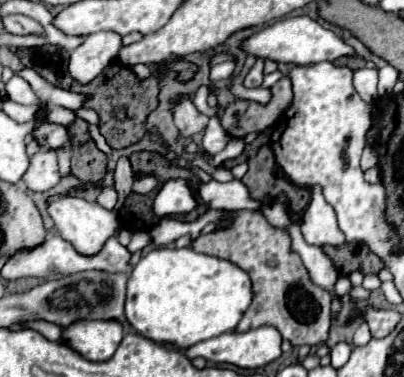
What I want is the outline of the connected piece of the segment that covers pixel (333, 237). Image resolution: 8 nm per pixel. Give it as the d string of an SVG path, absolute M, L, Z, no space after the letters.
M319 185L311 187L310 190L310 204L301 220L301 232L305 242L315 246L331 244L335 248L341 248L343 244L347 244L347 238L337 226L332 206L326 202Z

